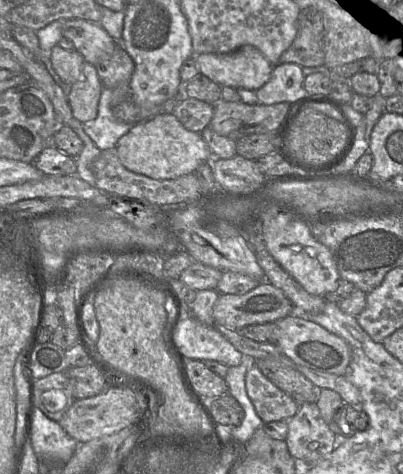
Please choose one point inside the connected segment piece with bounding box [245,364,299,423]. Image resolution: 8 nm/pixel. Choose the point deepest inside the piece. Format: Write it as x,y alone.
271,403

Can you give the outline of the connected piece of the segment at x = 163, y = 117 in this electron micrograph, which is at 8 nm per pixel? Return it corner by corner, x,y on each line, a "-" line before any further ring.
172,113
159,114
132,125
117,141
115,149
128,170
157,180
194,173
200,164
213,158
200,133
186,129

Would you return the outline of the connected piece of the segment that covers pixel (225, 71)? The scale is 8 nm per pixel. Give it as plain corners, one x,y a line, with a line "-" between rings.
245,45
226,54
193,54
199,73
221,87
256,91
270,79
273,66
256,48

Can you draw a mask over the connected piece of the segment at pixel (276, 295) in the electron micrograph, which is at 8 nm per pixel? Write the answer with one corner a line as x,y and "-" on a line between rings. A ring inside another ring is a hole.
261,282
253,290
242,294
220,294
213,306
214,322
230,330
241,330
243,327
254,324
276,322
291,314
293,303
281,290
271,283

